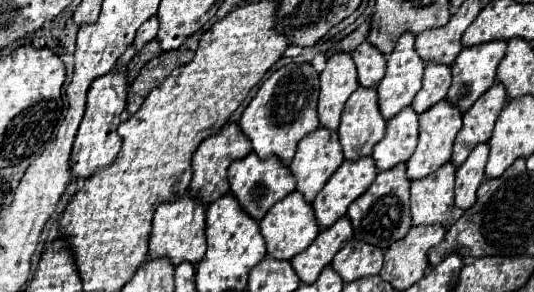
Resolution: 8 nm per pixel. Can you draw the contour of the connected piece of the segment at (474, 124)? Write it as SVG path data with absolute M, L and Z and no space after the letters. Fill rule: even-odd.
M496 82L464 114L464 126L462 126L462 130L458 132L458 136L454 140L452 162L456 166L460 166L468 158L468 154L472 152L474 146L490 140L496 118L498 118L498 114L504 108L506 102L508 102L506 88L500 82Z

